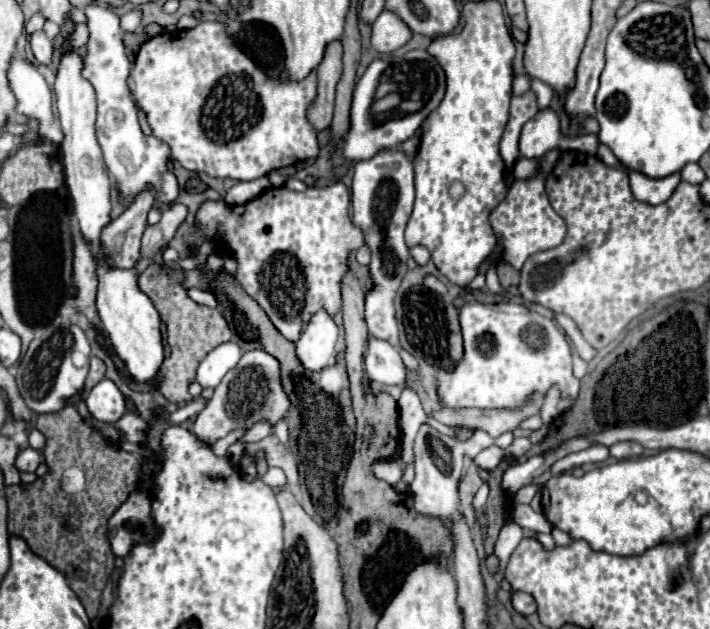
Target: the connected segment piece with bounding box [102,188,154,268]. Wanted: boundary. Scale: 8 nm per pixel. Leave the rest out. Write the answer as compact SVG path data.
M146 188L138 194L138 198L132 202L132 206L124 214L114 218L110 222L110 226L106 226L102 230L102 254L106 250L106 254L114 260L116 268L130 268L138 262L138 258L140 258L140 238L142 238L142 232L146 228L146 214L152 208L152 204L154 204L154 190Z

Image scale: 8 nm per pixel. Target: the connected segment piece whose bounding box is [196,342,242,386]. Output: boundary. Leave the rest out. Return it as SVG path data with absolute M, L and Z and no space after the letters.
M236 342L220 344L200 362L198 374L196 374L198 384L202 386L202 380L212 380L210 378L212 372L228 372L230 368L234 368L234 364L240 360L240 356L242 356L242 352Z

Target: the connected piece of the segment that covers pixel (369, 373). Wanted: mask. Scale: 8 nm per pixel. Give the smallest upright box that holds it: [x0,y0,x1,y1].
[366,340,408,386]

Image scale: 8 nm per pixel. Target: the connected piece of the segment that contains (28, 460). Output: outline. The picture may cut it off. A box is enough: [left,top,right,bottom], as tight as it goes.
[16,446,44,472]

